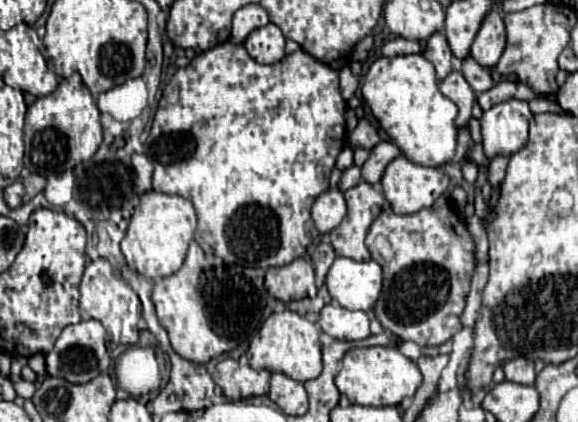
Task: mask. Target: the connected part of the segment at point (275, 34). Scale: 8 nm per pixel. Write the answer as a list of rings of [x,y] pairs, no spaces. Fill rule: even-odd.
[[[272,22],[252,30],[248,34],[248,40],[244,40],[246,52],[260,64],[274,64],[282,60],[286,56],[284,46],[286,46],[286,38],[282,30]]]

